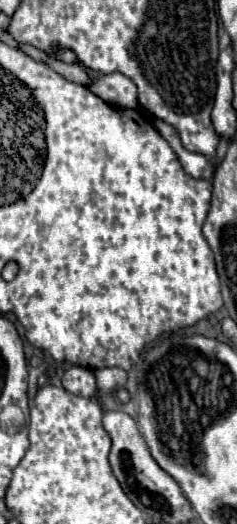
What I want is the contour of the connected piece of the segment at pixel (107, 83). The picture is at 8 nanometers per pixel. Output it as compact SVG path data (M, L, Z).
M109 73L97 77L89 89L107 103L119 103L121 107L135 109L137 107L137 87L123 73Z

